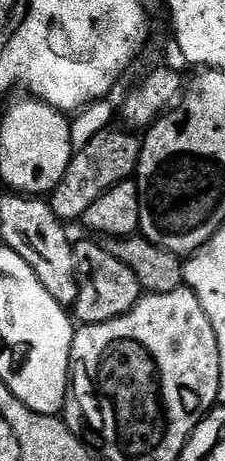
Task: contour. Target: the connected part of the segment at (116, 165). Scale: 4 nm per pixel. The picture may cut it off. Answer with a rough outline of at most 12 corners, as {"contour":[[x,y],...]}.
{"contour":[[104,129],[75,150],[50,194],[79,222],[107,189],[135,174],[141,138]]}

